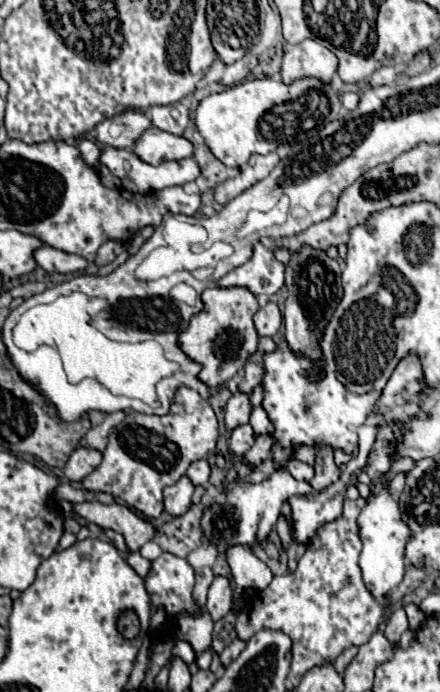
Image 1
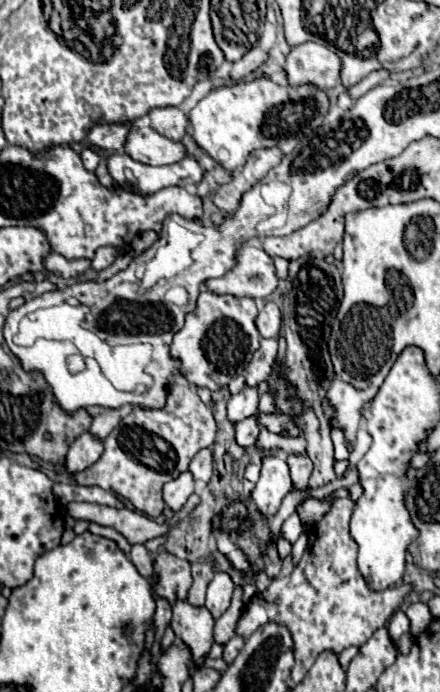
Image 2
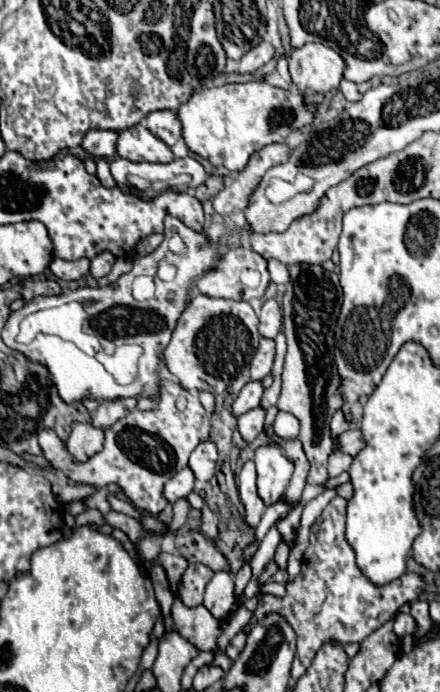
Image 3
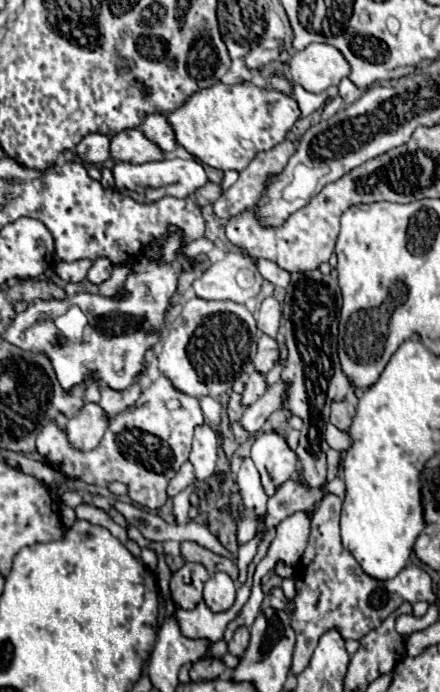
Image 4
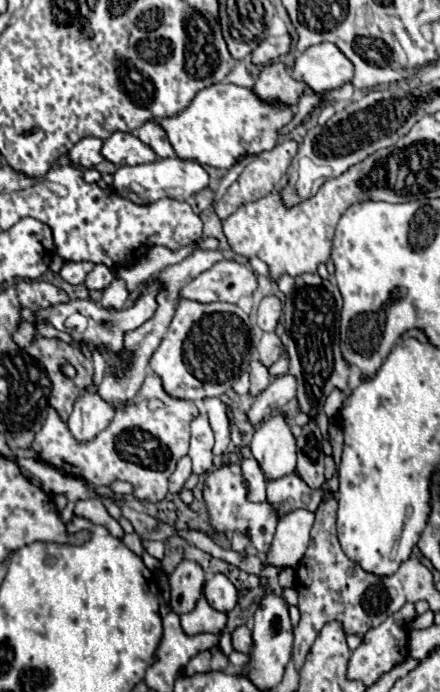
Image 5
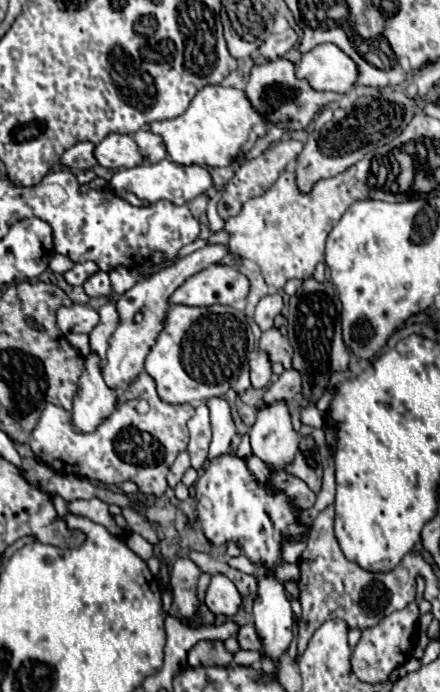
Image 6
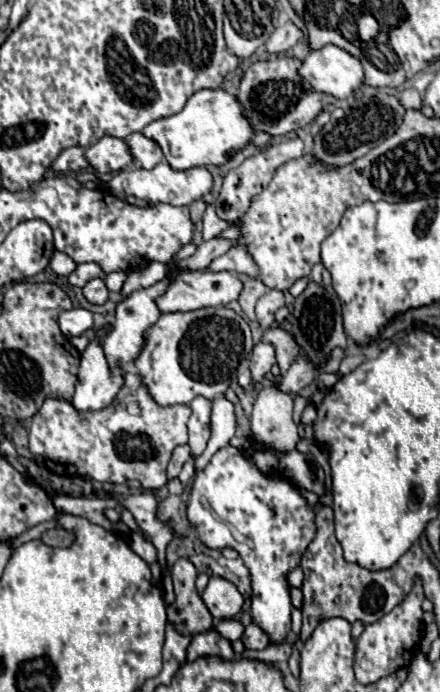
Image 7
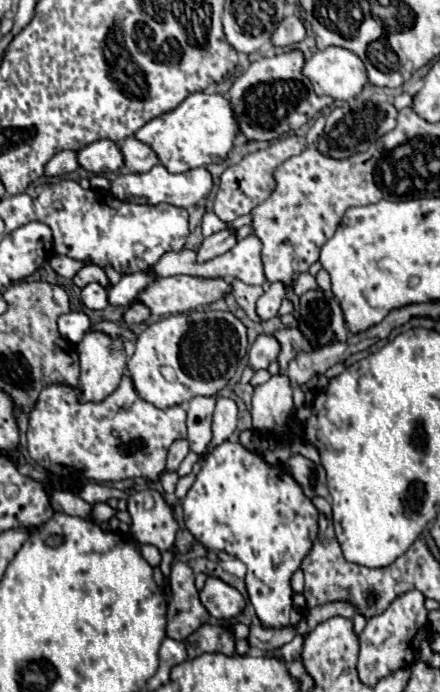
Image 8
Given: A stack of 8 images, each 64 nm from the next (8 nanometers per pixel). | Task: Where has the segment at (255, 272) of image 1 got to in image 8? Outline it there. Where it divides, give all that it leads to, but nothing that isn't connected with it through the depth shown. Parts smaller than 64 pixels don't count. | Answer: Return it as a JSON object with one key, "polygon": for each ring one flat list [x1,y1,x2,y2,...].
{"polygon":[[170,276,170,278,158,278,144,292,140,292,138,298,152,310,154,316,168,316,168,314,184,314,184,312,190,312,196,306,214,304,218,300,224,300,228,294,232,294,232,284,226,278]]}

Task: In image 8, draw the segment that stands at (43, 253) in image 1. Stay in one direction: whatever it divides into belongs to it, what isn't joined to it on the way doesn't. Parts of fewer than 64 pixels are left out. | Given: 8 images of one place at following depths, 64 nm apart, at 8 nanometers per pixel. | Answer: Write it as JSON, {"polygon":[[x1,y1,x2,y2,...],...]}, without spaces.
{"polygon":[[86,264,86,266,72,278,72,282,74,282,78,288,84,288,84,286,90,284,90,282,98,282,98,284,102,284,104,288,108,288,106,272,104,272,100,266,96,266,96,264]]}

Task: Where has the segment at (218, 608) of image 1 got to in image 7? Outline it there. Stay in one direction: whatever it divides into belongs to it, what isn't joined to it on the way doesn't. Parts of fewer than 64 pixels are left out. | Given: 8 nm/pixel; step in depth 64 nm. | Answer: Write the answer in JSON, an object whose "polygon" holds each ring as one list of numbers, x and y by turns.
{"polygon":[[220,576,210,578,202,600,214,618,234,618,244,604,238,588,234,584,228,584,228,580,220,580]]}

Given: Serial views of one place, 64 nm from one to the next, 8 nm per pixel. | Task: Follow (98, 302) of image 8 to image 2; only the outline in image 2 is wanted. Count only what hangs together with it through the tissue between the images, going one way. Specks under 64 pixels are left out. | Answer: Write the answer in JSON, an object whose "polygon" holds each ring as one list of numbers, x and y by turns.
{"polygon":[[112,246,98,248,96,250,96,256,92,260,92,268,94,270,104,270,104,268,108,268,114,262,116,256,118,256,118,248,112,248]]}

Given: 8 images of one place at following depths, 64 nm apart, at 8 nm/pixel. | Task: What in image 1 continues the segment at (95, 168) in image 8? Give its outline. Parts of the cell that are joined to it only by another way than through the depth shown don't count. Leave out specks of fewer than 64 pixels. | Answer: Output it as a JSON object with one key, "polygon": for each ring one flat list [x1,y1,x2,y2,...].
{"polygon":[[148,128,136,142,134,154,148,164,160,164,166,160,182,160,194,156,194,144,184,136]]}

